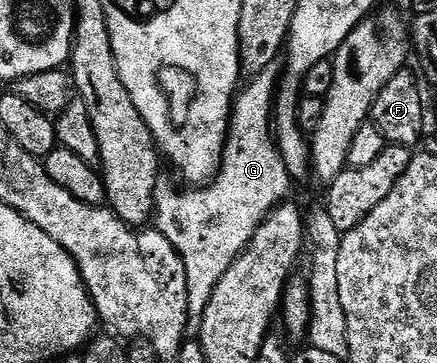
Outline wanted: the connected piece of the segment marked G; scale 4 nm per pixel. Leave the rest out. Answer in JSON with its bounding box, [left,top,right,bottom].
[153,65,292,321]

